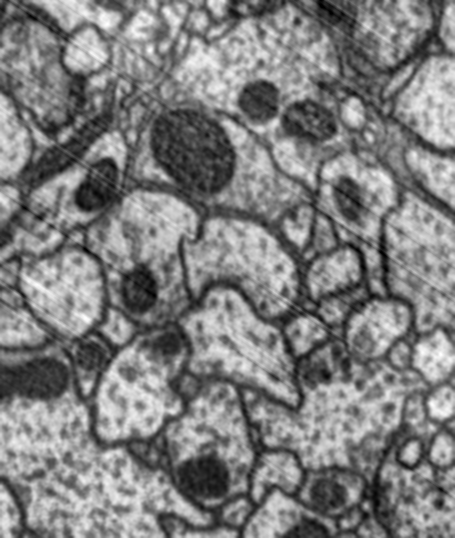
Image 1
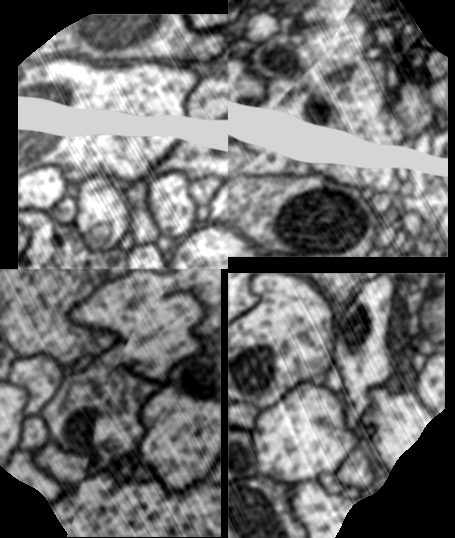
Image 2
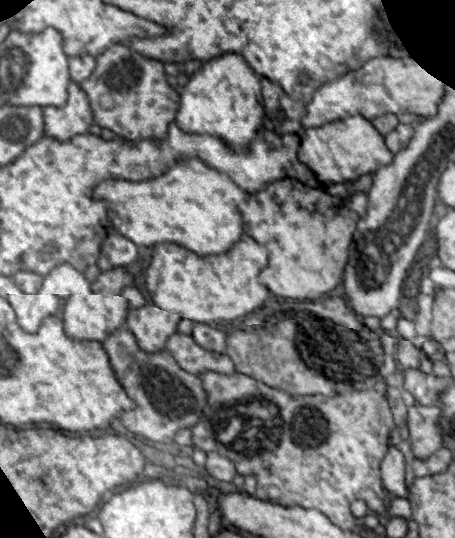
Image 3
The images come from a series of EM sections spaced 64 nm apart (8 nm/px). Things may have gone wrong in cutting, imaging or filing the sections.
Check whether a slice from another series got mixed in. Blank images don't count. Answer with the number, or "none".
none

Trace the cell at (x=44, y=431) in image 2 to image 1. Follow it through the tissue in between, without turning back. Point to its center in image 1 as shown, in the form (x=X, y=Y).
(x=235, y=513)

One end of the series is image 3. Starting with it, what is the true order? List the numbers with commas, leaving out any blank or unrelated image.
3, 1, 2

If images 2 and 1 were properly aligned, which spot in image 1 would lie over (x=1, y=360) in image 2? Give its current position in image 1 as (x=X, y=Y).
(x=319, y=486)

